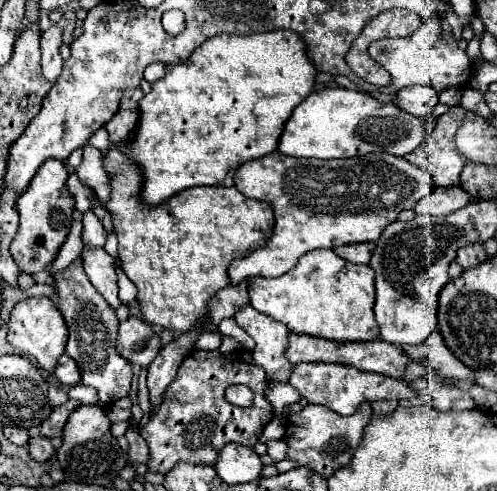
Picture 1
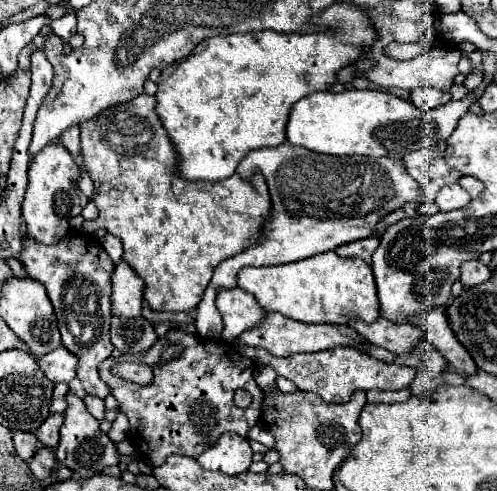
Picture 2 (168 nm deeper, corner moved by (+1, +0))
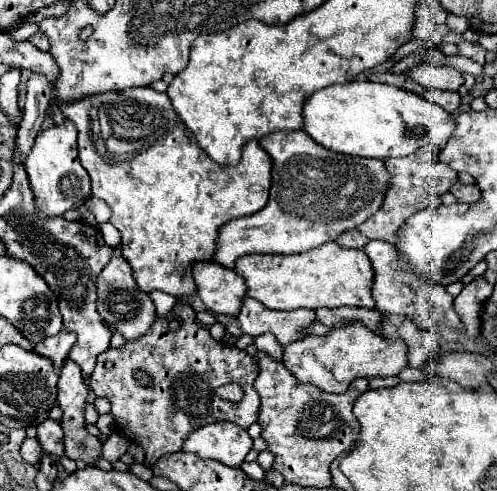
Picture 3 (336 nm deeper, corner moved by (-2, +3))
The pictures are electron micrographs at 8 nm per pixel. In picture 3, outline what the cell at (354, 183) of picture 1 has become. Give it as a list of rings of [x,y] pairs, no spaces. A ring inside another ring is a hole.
[[[277,131],[259,139],[263,149],[273,159],[273,185],[267,205],[253,213],[249,219],[231,219],[223,229],[219,229],[219,239],[215,247],[215,261],[227,269],[235,267],[235,259],[247,253],[301,253],[317,247],[319,243],[335,241],[343,231],[355,229],[365,219],[369,219],[383,203],[387,191],[389,173],[385,171],[383,161],[349,157],[341,153],[327,151],[319,147],[305,131]]]

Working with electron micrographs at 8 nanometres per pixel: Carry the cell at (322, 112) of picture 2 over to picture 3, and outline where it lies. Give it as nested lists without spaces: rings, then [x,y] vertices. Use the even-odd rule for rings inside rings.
[[[351,81],[313,93],[303,105],[305,131],[323,147],[353,157],[407,157],[423,145],[443,147],[455,129],[453,115],[425,97],[383,83]]]

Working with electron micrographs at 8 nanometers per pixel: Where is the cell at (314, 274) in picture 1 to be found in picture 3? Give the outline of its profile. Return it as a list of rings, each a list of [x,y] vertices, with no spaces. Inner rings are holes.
[[[335,241],[323,243],[313,251],[299,255],[243,255],[235,263],[235,271],[245,279],[247,295],[255,297],[269,309],[319,309],[319,307],[365,307],[375,309],[371,295],[373,267],[361,249],[345,249]]]

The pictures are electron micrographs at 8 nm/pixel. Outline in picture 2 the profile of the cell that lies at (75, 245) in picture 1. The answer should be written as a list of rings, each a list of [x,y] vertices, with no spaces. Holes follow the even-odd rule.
[[[140,94],[140,96],[132,98],[130,102],[118,104],[118,106],[114,106],[114,108],[108,108],[108,110],[104,110],[100,116],[92,118],[90,122],[80,124],[80,146],[82,146],[84,166],[86,166],[86,170],[88,170],[90,178],[92,178],[92,182],[94,182],[94,198],[92,198],[92,200],[94,200],[96,208],[100,210],[100,214],[98,214],[96,220],[87,221],[86,224],[84,221],[80,232],[92,234],[92,232],[96,232],[98,228],[106,228],[110,234],[114,234],[114,236],[118,236],[118,238],[122,240],[122,244],[124,244],[124,256],[122,256],[122,258],[124,258],[124,262],[128,262],[130,268],[144,280],[144,284],[146,284],[146,286],[144,286],[144,300],[148,302],[148,306],[150,306],[154,312],[190,312],[192,308],[196,308],[196,306],[200,304],[202,294],[204,294],[204,290],[206,290],[206,286],[208,286],[208,282],[210,282],[210,278],[212,278],[212,272],[214,272],[214,268],[216,268],[222,260],[226,260],[226,258],[230,258],[230,256],[234,256],[234,254],[240,254],[240,252],[244,252],[248,246],[260,244],[260,242],[264,240],[264,226],[266,226],[266,222],[270,220],[270,214],[272,214],[272,208],[270,208],[272,202],[270,202],[268,186],[266,186],[266,182],[264,182],[262,176],[254,176],[252,182],[242,182],[238,174],[234,174],[234,176],[230,176],[228,180],[222,180],[222,182],[190,182],[190,180],[180,178],[180,176],[176,174],[176,152],[174,152],[174,146],[170,144],[170,140],[168,140],[168,136],[166,136],[166,132],[164,132],[160,120],[158,120],[158,116],[156,116],[156,112],[154,112],[154,104],[156,104],[156,98],[154,98],[154,96],[150,96],[150,94]],[[104,128],[116,128],[116,130],[122,130],[122,132],[128,134],[128,136],[134,136],[134,154],[132,154],[134,160],[130,158],[130,154],[116,154],[116,146],[118,146],[118,144],[104,142]]]

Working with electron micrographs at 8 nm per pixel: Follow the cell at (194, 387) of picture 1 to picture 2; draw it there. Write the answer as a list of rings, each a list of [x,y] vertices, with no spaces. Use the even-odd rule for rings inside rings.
[[[168,330],[166,338],[160,338],[148,352],[122,354],[116,362],[144,362],[154,372],[152,382],[140,386],[114,374],[112,358],[100,366],[100,378],[110,386],[112,396],[120,402],[120,410],[130,418],[130,440],[152,466],[162,466],[172,454],[198,458],[208,446],[214,446],[220,434],[232,432],[248,438],[250,428],[258,424],[264,394],[254,380],[256,364],[244,358],[236,344],[190,336],[182,330]],[[168,344],[178,344],[182,352],[178,358],[164,362],[162,350]],[[238,388],[248,390],[254,398],[246,410],[234,404],[234,390]],[[138,390],[142,392],[142,402],[136,402]]]

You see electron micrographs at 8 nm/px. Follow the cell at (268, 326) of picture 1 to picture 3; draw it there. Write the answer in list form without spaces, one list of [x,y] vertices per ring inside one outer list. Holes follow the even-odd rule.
[[[199,261],[193,267],[197,295],[205,307],[219,315],[235,317],[247,295],[245,281],[233,269],[219,267],[215,261]]]

